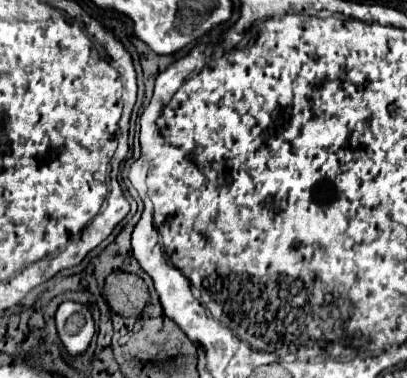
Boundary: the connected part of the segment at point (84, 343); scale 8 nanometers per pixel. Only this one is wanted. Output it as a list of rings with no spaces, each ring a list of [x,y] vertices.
[[[61,302],[55,312],[57,332],[69,354],[81,354],[87,350],[93,334],[93,314],[91,310],[81,302]]]

